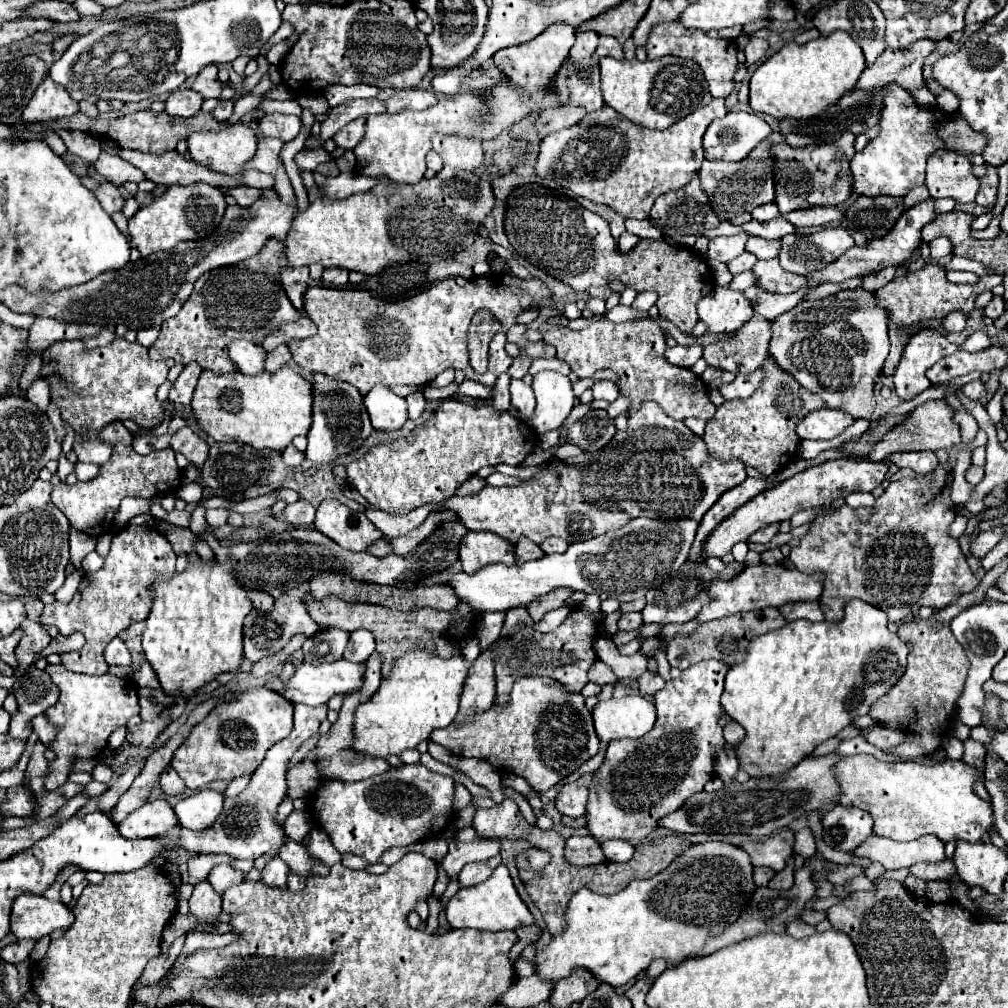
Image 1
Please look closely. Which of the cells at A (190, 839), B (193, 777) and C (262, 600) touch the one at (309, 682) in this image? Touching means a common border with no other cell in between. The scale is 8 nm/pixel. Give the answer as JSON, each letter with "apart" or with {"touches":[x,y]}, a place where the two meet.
{"A":{"touches":[309,705]},"B":{"touches":[284,697]},"C":"apart"}

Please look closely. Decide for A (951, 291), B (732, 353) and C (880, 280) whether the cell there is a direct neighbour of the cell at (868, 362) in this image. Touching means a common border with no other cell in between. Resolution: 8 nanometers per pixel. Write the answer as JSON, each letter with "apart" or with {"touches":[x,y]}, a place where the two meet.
{"A":{"touches":[881,306]},"B":{"touches":[770,337]},"C":{"touches":[867,289]}}

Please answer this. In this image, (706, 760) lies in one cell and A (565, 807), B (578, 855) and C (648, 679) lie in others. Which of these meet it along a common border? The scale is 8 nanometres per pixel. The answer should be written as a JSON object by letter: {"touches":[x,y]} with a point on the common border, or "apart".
{"A":{"touches":[589,793]},"B":{"touches":[595,838]},"C":{"touches":[659,689]}}

